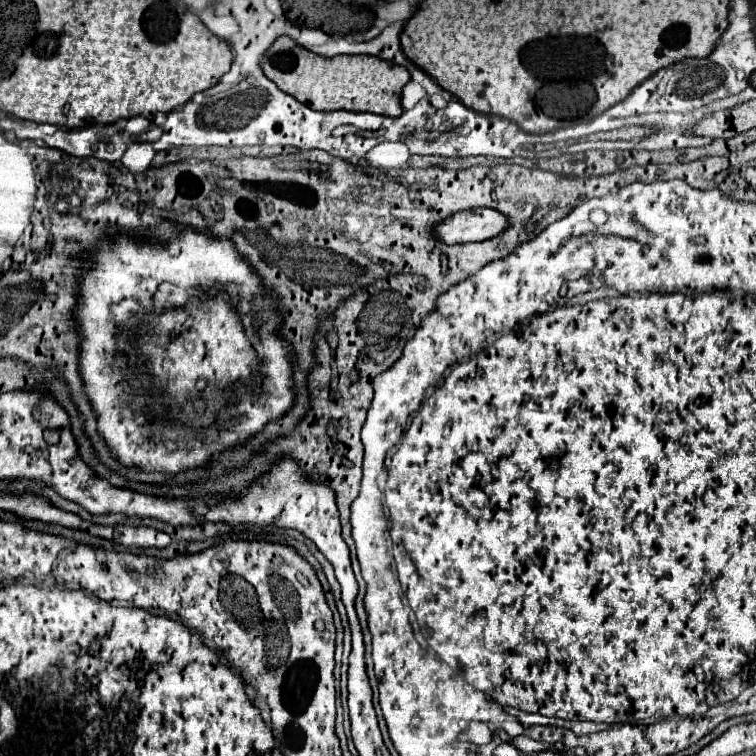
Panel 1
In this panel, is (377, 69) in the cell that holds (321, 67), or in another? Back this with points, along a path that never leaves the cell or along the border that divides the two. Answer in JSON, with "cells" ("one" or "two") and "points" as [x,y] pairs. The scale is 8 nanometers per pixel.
{"cells":"one","points":[[358,65]]}

